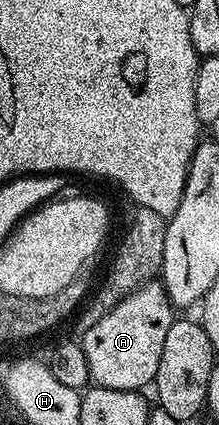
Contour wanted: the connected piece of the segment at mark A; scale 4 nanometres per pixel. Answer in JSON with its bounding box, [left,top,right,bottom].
[82,282,174,391]

